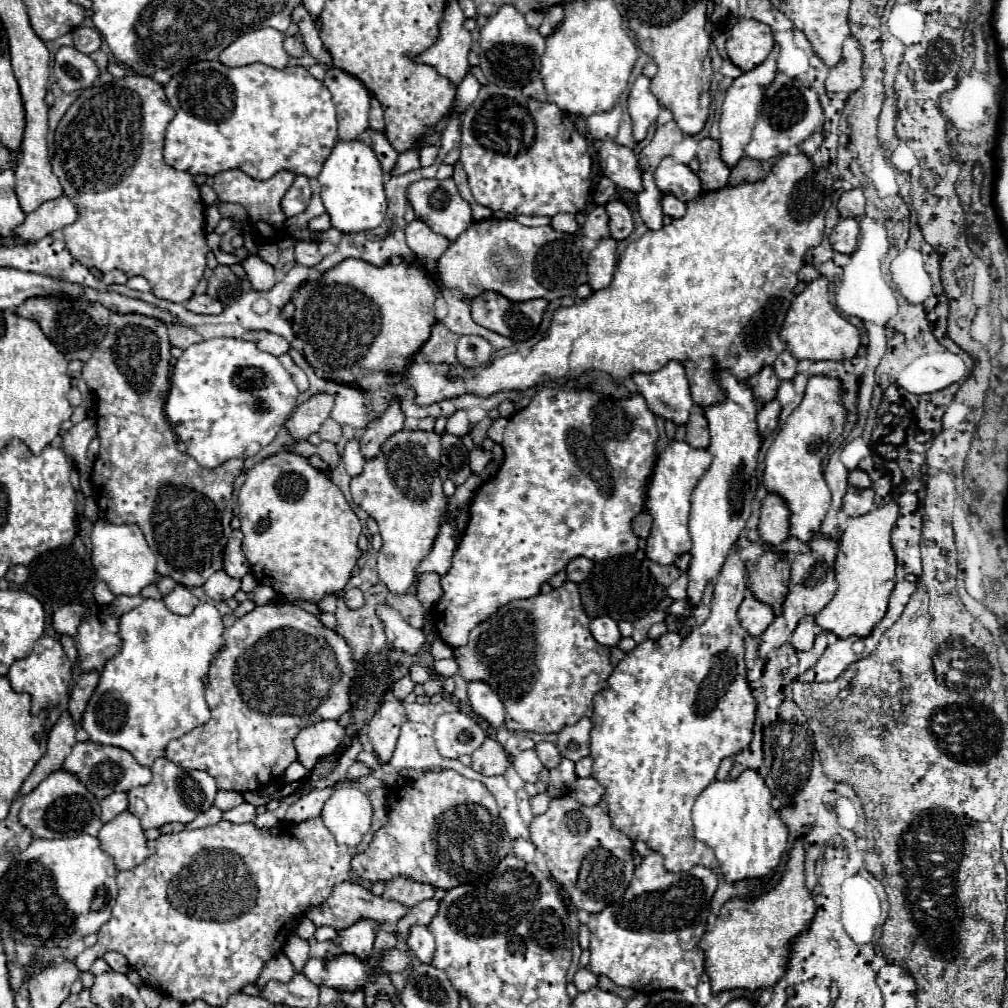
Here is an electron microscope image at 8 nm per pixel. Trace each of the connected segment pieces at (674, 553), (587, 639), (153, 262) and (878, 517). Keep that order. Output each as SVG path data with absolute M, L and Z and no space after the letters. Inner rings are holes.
M671 441L659 455L647 487L647 511L653 517L653 527L647 539L645 555L649 557L651 551L651 561L659 565L673 565L679 555L689 553L691 537L687 533L687 517L691 509L691 493L709 469L711 459L713 457L707 449L695 449L687 441Z
M565 581L551 593L539 593L529 599L511 601L497 609L483 625L471 631L471 641L465 647L455 649L459 655L459 675L467 681L485 681L491 685L507 711L505 727L509 731L535 731L557 733L563 725L573 725L583 717L593 715L593 697L607 689L609 675L613 673L609 661L609 649L601 647L591 631L589 617L583 613L579 587L573 581Z
M125 75L123 79L113 79L111 83L107 85L93 85L89 89L83 89L81 95L77 97L77 101L67 109L67 113L63 115L63 119L59 121L59 127L55 131L55 155L53 155L53 173L59 177L61 185L63 185L63 191L67 193L67 197L71 197L75 201L75 205L79 207L81 211L81 217L73 223L73 225L67 225L63 229L63 235L65 235L65 243L67 243L67 249L71 253L71 257L75 261L79 261L81 265L85 267L95 267L99 269L101 273L107 273L111 269L119 269L123 271L127 277L133 277L133 275L143 275L151 287L153 287L153 293L161 299L167 299L167 301L173 301L173 303L183 303L187 301L197 283L201 281L203 273L205 273L205 267L207 267L207 253L209 253L209 247L207 247L207 239L205 239L205 205L201 203L201 195L199 195L199 187L193 179L193 175L189 175L187 171L177 171L173 169L171 165L165 163L163 159L163 141L165 141L165 129L169 125L169 121L175 117L175 109L167 103L167 97L165 97L165 91L163 87L157 83L157 81L151 81L149 77L141 77L141 75Z
M895 501L873 509L861 517L849 517L847 527L841 533L839 553L835 561L835 597L815 615L815 621L825 631L845 639L849 635L869 637L873 627L885 617L889 595L895 589L897 559L891 547L891 529L897 521L899 505Z

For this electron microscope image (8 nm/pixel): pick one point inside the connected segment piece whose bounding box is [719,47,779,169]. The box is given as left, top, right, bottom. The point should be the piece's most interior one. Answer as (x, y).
(742, 99)

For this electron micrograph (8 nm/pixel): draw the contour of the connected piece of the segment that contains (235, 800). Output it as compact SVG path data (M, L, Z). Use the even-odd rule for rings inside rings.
M219 791L217 797L215 797L215 807L219 807L221 811L233 809L239 803L243 803L243 795L237 793L237 791Z

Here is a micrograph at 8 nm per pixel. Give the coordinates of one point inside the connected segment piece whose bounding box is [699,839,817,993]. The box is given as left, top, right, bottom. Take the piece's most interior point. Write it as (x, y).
(750, 946)

